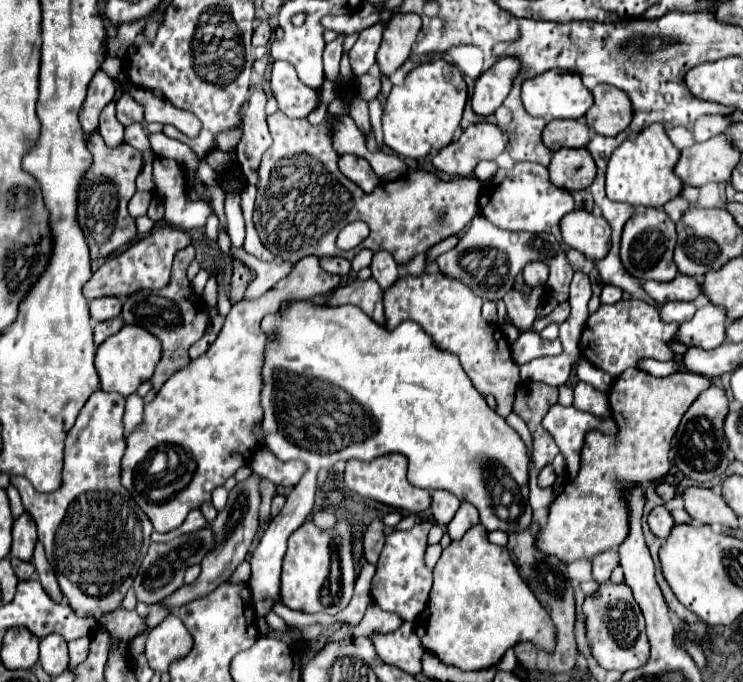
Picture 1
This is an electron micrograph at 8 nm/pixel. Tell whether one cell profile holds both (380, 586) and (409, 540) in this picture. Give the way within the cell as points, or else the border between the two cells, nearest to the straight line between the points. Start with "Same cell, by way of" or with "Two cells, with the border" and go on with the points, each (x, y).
Same cell, by way of (392, 565), (406, 548)

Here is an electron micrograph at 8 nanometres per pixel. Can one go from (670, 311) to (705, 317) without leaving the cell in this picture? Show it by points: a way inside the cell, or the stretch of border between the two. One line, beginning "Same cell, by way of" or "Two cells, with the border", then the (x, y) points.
Two cells, with the border (680, 324), (685, 323), (685, 321), (688, 321), (689, 319), (692, 319), (695, 316), (697, 309)

